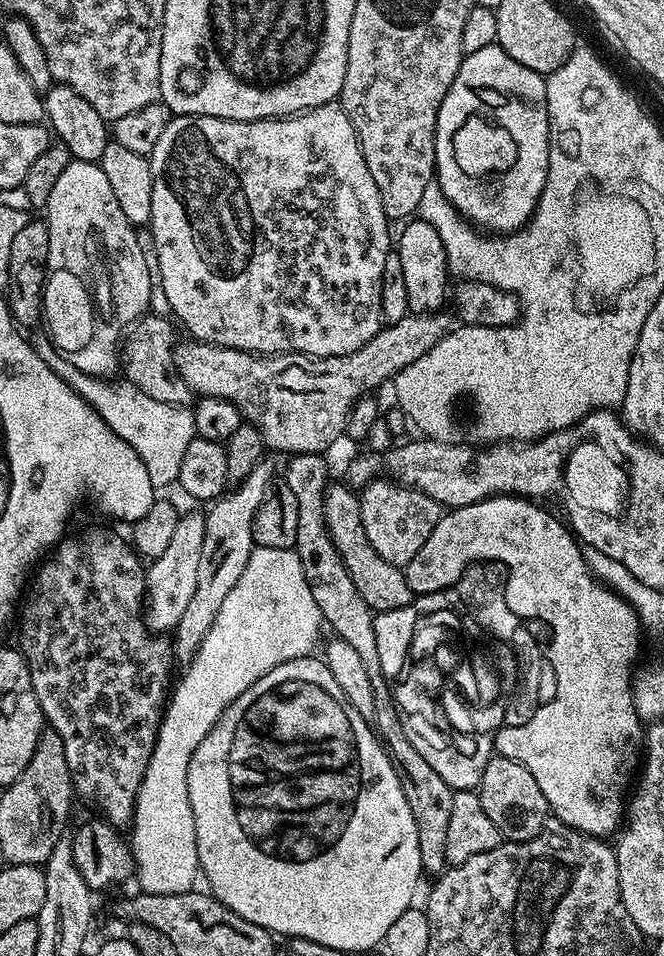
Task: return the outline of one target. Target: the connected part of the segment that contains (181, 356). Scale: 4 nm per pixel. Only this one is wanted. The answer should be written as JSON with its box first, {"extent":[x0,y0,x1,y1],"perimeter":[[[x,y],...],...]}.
{"extent":[172,310,454,454],"perimeter":[[[444,310],[409,312],[406,318],[402,318],[402,322],[381,327],[380,332],[374,334],[370,342],[366,342],[366,346],[341,356],[308,356],[304,352],[257,354],[184,338],[172,349],[174,366],[193,393],[234,402],[241,417],[259,430],[269,449],[277,448],[280,452],[288,452],[287,454],[324,454],[339,436],[341,438],[345,435],[348,416],[360,397],[371,393],[371,388],[376,388],[387,380],[389,383],[397,372],[410,366],[410,362],[418,362],[422,354],[426,354],[441,338],[453,331],[454,320],[452,324],[446,313]]]}

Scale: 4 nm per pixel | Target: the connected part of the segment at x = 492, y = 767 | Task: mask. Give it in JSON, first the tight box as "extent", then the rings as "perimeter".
{"extent":[478,754,550,842],"perimeter":[[[499,754],[488,757],[486,770],[482,770],[482,778],[478,785],[482,810],[498,826],[501,837],[505,841],[515,842],[529,840],[545,831],[547,820],[550,820],[550,809],[546,802],[546,794],[542,794],[534,774],[526,770],[517,760],[511,760]]]}

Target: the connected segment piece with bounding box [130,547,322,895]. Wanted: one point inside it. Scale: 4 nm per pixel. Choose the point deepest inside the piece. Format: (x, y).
(270, 617)

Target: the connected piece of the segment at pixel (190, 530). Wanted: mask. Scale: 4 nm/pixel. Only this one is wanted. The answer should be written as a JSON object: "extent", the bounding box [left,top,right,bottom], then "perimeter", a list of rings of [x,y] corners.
{"extent":[142,511,204,634],"perimeter":[[[185,511],[174,529],[174,535],[170,537],[170,546],[166,546],[166,551],[147,565],[146,611],[142,619],[153,633],[164,634],[175,629],[178,618],[182,618],[190,597],[194,595],[194,586],[198,586],[198,558],[202,554],[204,517],[203,511]]]}

